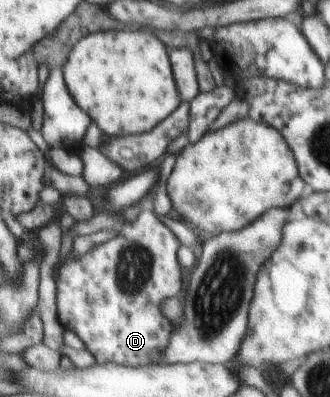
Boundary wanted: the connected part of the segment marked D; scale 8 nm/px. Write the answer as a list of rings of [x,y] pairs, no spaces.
[[[142,211],[134,222],[124,221],[122,230],[120,230],[115,239],[112,239],[108,244],[100,247],[95,245],[89,252],[86,252],[84,256],[76,256],[76,254],[72,254],[71,251],[66,258],[62,259],[61,262],[56,265],[55,271],[57,271],[57,274],[54,276],[54,280],[56,281],[58,320],[65,330],[74,332],[74,334],[86,344],[86,348],[90,351],[90,354],[94,356],[97,364],[108,364],[108,362],[112,362],[118,365],[138,367],[158,363],[158,360],[160,360],[160,350],[164,350],[164,346],[168,346],[168,338],[170,338],[174,326],[169,319],[160,312],[160,304],[162,304],[166,298],[178,296],[178,294],[182,292],[182,288],[184,288],[182,268],[177,258],[177,253],[181,246],[181,243],[172,233],[172,230],[161,222],[154,212]]]

